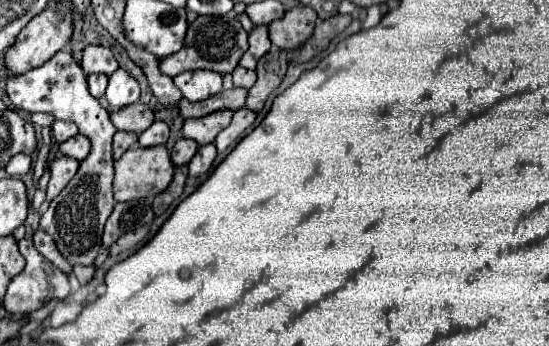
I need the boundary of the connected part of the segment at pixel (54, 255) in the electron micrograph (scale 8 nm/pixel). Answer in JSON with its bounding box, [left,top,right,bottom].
[33,230,73,274]

